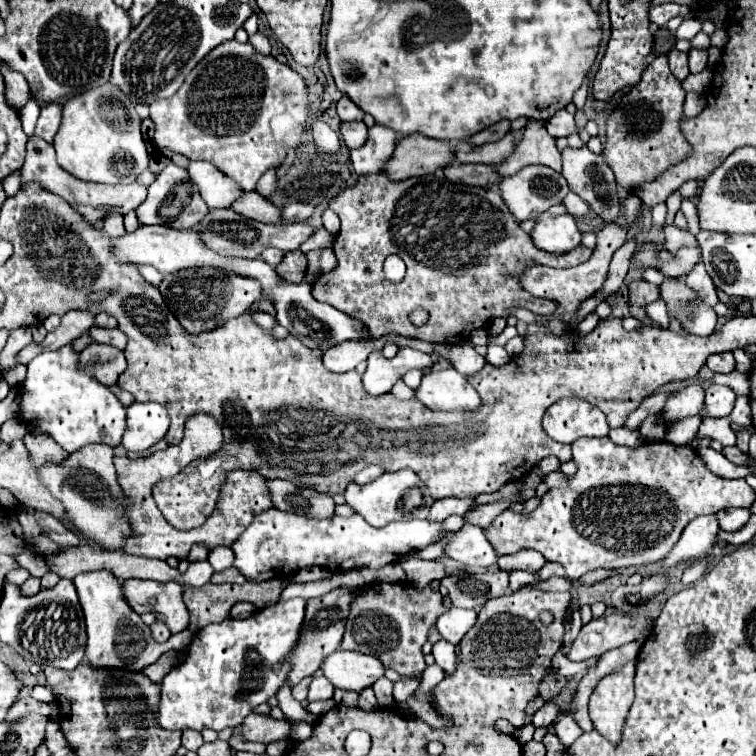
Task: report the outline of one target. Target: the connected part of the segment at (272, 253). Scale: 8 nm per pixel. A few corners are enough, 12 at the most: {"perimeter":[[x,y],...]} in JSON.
{"perimeter":[[265,249],[261,259],[277,267],[283,259],[281,249]]}

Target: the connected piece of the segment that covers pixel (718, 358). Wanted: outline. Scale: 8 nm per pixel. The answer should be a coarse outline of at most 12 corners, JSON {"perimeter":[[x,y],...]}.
{"perimeter":[[719,353],[707,359],[715,373],[731,373],[735,369],[733,353]]}

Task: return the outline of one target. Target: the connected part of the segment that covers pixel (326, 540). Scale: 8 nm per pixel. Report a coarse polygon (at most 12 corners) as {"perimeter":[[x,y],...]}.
{"perimeter":[[267,509],[231,545],[263,583],[319,565],[379,569],[435,541],[437,521],[373,527]]}

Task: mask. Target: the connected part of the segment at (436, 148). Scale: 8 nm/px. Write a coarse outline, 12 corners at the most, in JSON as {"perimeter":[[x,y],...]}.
{"perimeter":[[405,135],[383,165],[401,181],[435,173],[455,155],[449,141]]}

